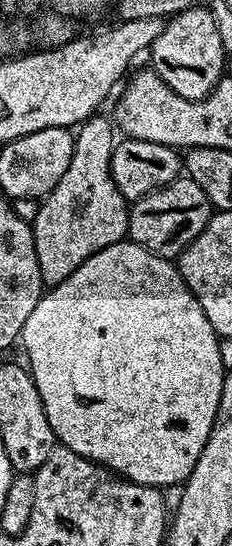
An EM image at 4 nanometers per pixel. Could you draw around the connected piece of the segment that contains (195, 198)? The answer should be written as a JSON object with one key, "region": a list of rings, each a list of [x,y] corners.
{"region":[[[181,175],[173,183],[145,195],[130,206],[127,215],[127,237],[135,244],[148,249],[153,255],[175,259],[185,247],[189,247],[189,243],[193,243],[193,239],[197,239],[197,235],[201,235],[201,231],[209,223],[212,212],[213,206],[205,191],[201,191],[199,184],[191,177]]]}

